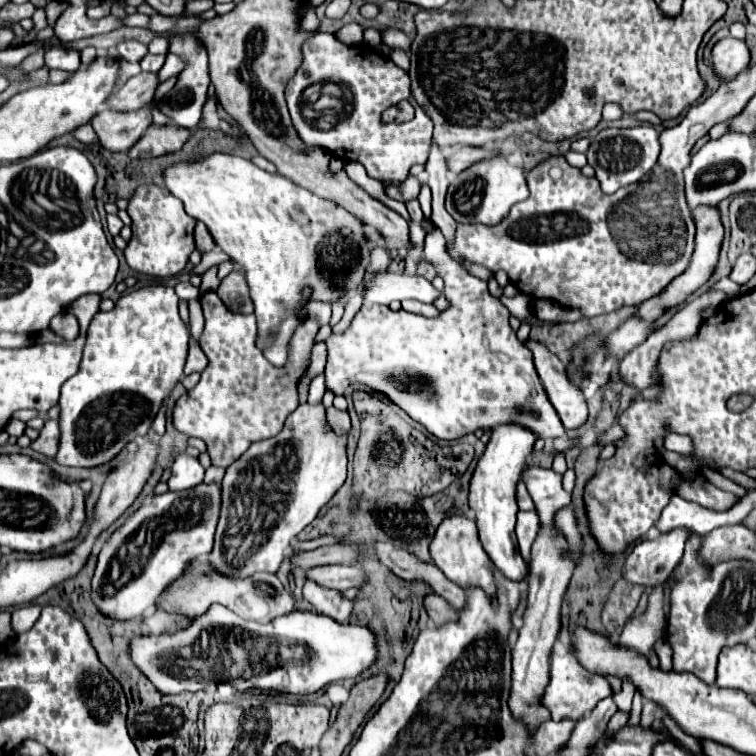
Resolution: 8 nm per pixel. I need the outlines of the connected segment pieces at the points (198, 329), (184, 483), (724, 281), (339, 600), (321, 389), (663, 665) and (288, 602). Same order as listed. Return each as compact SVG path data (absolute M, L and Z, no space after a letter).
M199 299L189 301L189 327L191 327L191 337L195 341L199 341L201 333L203 333L203 327L205 327L205 319L203 319L203 313L201 313Z
M179 453L173 467L171 467L171 477L169 477L169 489L171 491L181 491L181 489L191 489L197 483L203 481L205 469L199 463L197 457L189 453Z
M721 277L717 283L713 283L713 287L711 287L711 291L723 291L723 293L727 293L727 295L733 295L735 291L739 289L739 285L735 285L729 277Z
M307 581L303 587L303 597L313 605L317 613L331 615L339 623L347 623L353 611L355 601L347 599L341 591L325 589L323 585L317 585L315 581Z
M317 375L311 383L309 383L309 403L317 405L323 399L323 393L326 392L326 381L323 375Z
M665 638L659 639L655 643L653 649L656 652L659 659L659 668L662 669L663 671L672 670L673 651L668 641Z
M195 563L195 571L181 587L177 587L177 581L165 589L161 595L161 609L163 611L177 611L177 613L187 613L187 615L203 615L211 605L223 605L237 613L239 617L247 621L257 621L257 623L271 623L275 617L287 615L297 611L293 595L281 585L281 581L271 575L271 573L257 573L251 579L245 581L229 581L221 575L217 575L207 563Z

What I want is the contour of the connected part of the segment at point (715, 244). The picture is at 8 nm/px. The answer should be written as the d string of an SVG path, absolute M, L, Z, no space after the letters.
M699 207L695 209L695 219L697 219L697 235L695 235L695 253L691 257L691 263L689 267L679 275L675 277L667 289L663 289L663 293L659 297L651 297L647 301L643 301L643 305L639 305L639 315L643 319L649 319L649 321L655 321L657 317L661 317L661 313L673 305L681 305L691 293L695 293L703 283L707 283L707 279L711 277L713 273L713 267L717 263L717 257L719 257L719 249L721 249L721 241L723 241L723 225L719 221L719 213L715 207Z

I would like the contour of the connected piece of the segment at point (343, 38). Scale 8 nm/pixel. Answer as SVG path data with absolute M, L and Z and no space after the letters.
M347 23L335 33L335 37L341 43L345 43L345 45L361 45L361 41L363 41L363 27L359 23Z

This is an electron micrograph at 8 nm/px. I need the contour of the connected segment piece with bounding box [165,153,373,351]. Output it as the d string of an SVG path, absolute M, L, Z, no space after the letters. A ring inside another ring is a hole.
M215 153L195 163L177 163L165 171L165 187L183 201L185 211L193 219L207 225L211 237L215 239L215 245L221 247L229 255L229 259L243 269L249 295L255 305L255 317L259 325L257 345L261 351L273 345L279 325L301 305L303 299L317 299L325 303L341 299L345 295L345 289L337 283L337 277L345 277L345 273L351 273L357 261L359 275L363 275L371 263L373 247L365 235L365 225L355 215L335 205L335 201L323 199L309 189L291 183L291 179L279 173L271 175L259 169L247 159ZM305 289L311 289L311 293L305 295Z

